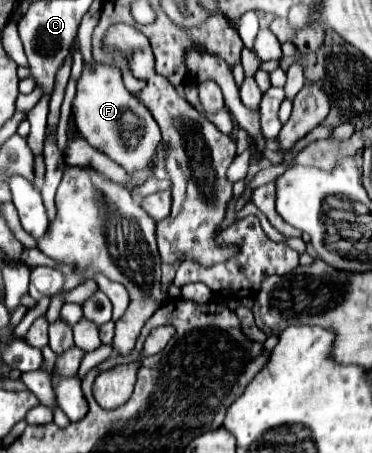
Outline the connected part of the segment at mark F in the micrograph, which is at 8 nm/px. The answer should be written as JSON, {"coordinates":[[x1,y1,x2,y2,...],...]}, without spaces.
{"coordinates":[[94,61,84,67,78,79,72,111,78,131,94,149,108,155,128,173,154,169,154,153,162,139,158,123,154,121,150,111,134,95,128,93,122,83,122,73,116,67,98,65]]}

